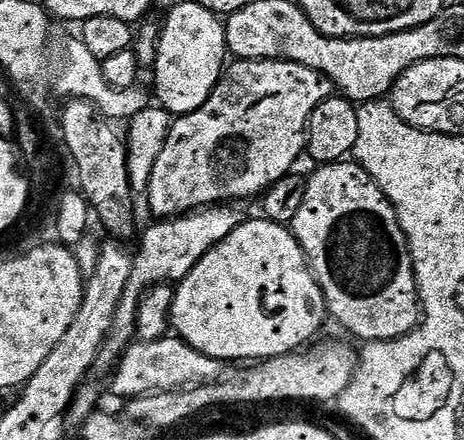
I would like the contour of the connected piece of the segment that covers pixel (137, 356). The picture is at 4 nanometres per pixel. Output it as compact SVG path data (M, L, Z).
M166 336L154 342L134 341L126 346L124 354L117 359L113 372L114 392L124 400L132 400L154 392L168 392L216 382L222 377L223 366L218 359L191 348L180 338Z

